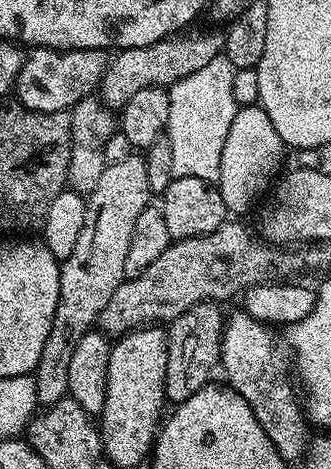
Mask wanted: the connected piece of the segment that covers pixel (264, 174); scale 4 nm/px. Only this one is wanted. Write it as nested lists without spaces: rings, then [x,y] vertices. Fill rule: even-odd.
[[[259,103],[248,107],[240,106],[227,131],[226,142],[223,143],[218,181],[222,202],[226,202],[229,213],[248,212],[261,203],[262,197],[273,187],[278,173],[285,167],[284,152],[286,153],[284,139],[280,137],[278,130],[274,130],[270,114],[266,114]]]

